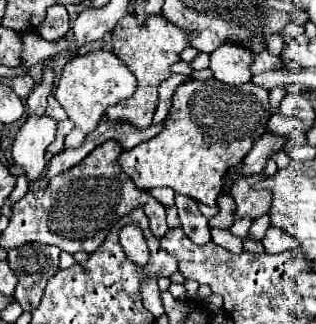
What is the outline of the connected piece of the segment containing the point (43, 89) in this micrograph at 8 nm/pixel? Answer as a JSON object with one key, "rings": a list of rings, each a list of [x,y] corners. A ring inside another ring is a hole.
{"rings":[[[50,68],[44,70],[44,78],[40,84],[34,86],[34,90],[26,98],[26,112],[28,116],[44,116],[46,112],[46,96],[52,92],[54,74]]]}

